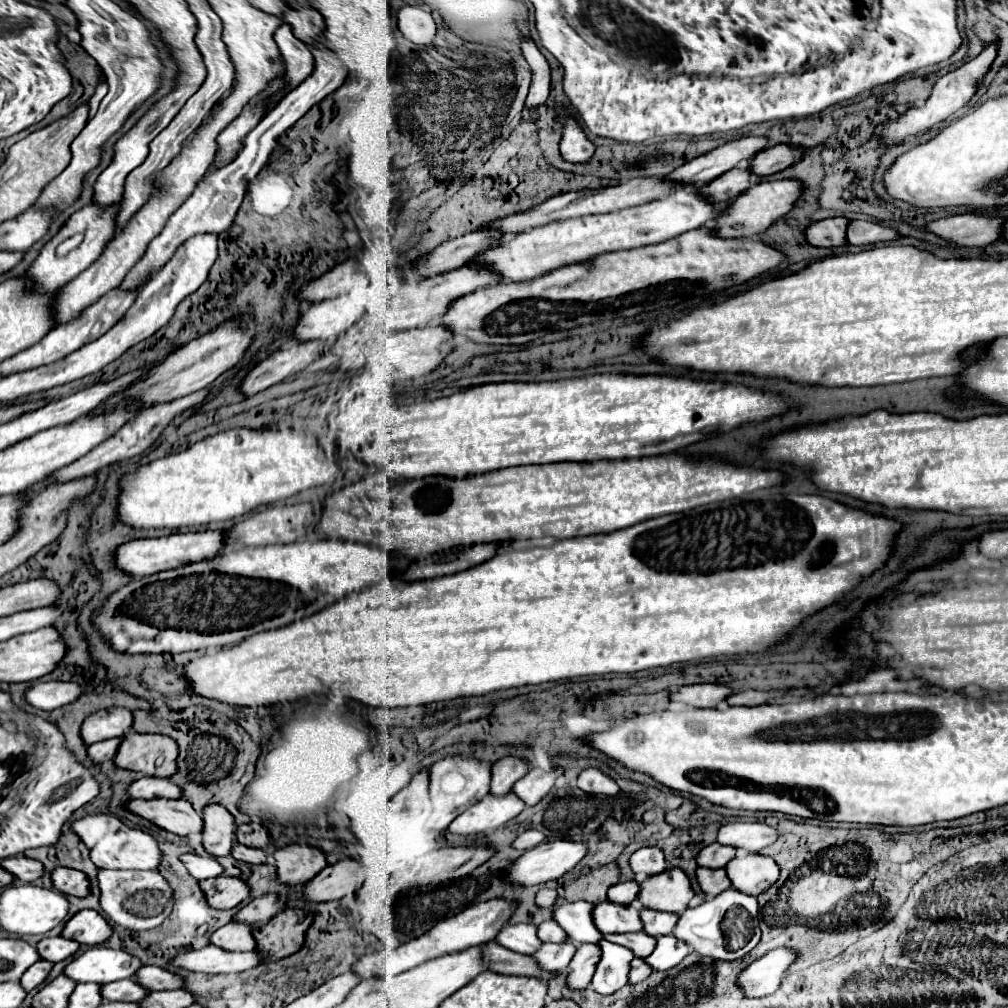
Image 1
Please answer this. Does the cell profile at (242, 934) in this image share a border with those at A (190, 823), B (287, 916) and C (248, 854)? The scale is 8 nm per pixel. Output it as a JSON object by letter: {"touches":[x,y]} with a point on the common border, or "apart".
{"A":"apart","B":{"touches":[254,937]},"C":"apart"}

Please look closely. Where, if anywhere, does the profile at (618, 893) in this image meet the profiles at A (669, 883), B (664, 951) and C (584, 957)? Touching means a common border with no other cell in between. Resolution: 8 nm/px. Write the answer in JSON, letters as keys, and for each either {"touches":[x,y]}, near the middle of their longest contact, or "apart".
{"A":{"touches":[638,891]},"B":"apart","C":"apart"}

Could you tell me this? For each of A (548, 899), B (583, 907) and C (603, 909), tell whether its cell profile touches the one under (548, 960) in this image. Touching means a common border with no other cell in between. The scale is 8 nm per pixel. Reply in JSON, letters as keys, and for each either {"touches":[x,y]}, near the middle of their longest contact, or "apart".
{"A":"apart","B":{"touches":[571,941]},"C":"apart"}

